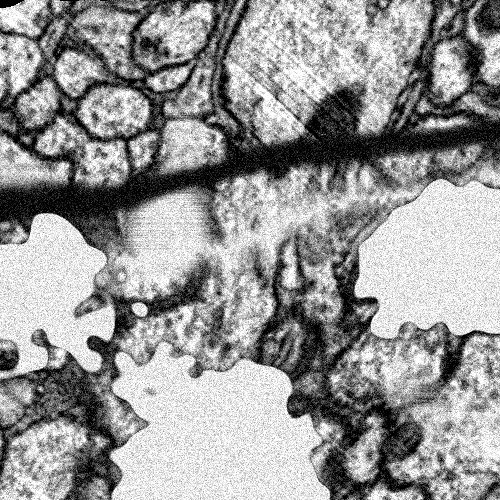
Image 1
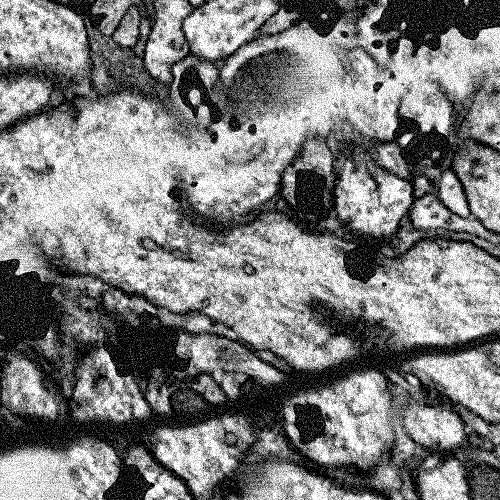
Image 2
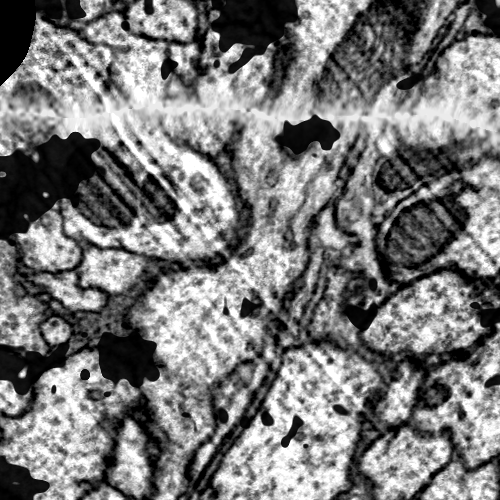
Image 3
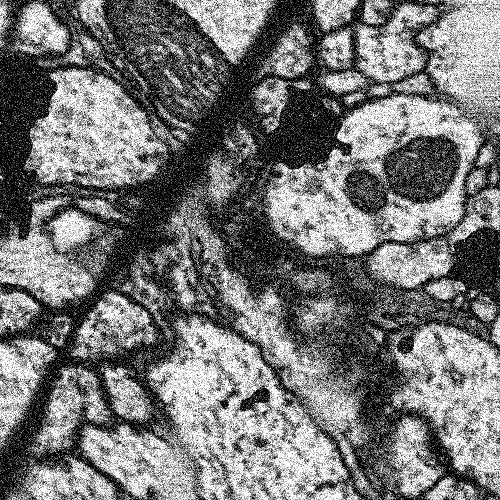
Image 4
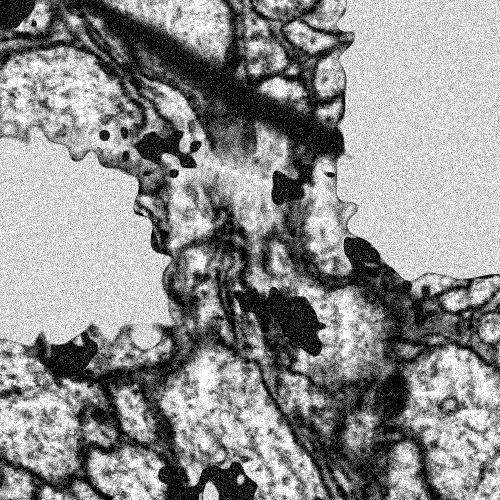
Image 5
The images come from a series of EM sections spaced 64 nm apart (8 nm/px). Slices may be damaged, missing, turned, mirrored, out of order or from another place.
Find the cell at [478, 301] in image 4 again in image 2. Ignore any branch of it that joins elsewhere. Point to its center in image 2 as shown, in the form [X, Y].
[127, 34]

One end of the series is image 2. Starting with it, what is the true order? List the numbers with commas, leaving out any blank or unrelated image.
2, 1, 3, 5, 4

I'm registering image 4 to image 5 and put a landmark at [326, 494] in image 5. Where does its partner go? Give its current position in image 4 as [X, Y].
[346, 475]

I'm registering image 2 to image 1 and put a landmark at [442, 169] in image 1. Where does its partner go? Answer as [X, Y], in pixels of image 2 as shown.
[288, 412]

